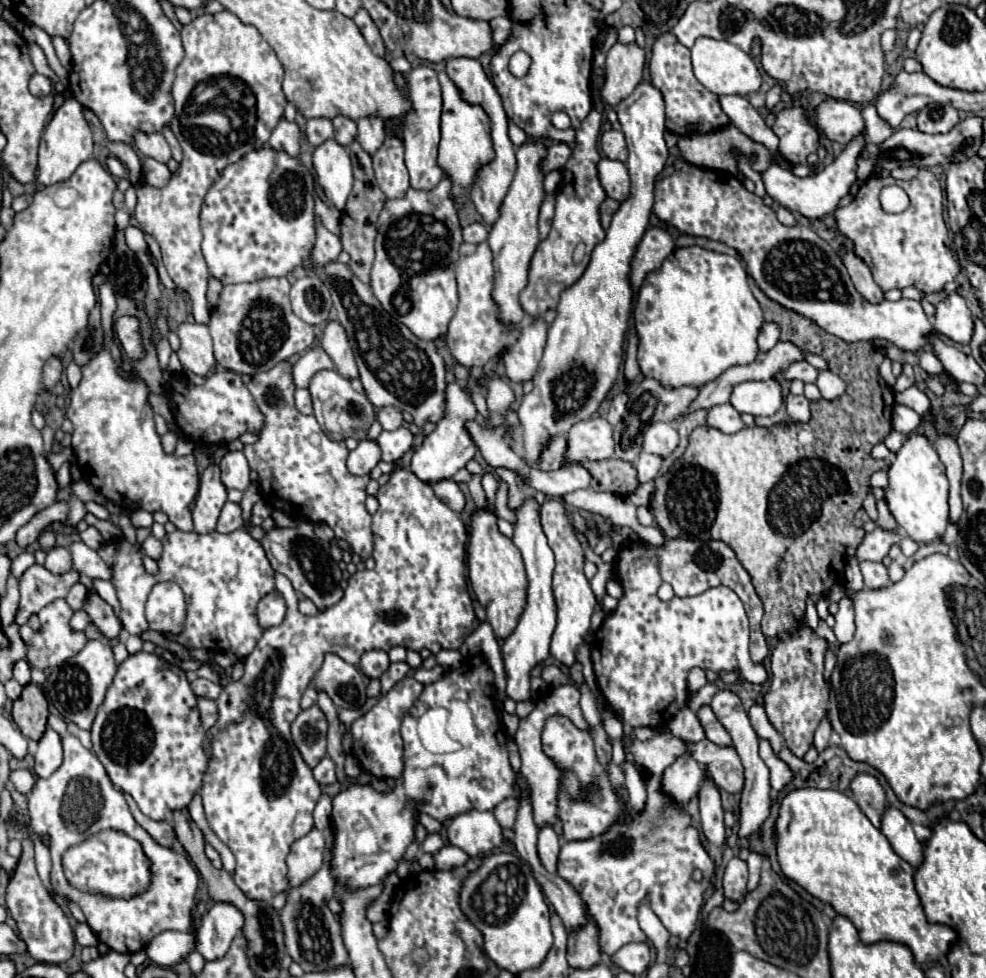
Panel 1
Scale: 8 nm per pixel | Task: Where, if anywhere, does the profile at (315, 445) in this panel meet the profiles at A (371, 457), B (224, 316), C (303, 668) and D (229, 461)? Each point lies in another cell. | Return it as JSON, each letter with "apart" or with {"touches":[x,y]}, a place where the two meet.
{"A":{"touches":[350,471]},"B":{"touches":[269,369]},"C":{"touches":[372,535]},"D":{"touches":[246,459]}}

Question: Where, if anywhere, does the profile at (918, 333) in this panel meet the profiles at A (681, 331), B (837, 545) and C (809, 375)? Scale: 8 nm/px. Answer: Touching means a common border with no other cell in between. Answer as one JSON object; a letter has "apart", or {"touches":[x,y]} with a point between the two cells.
{"A":{"touches":[745,268]},"B":{"touches":[799,313]},"C":"apart"}

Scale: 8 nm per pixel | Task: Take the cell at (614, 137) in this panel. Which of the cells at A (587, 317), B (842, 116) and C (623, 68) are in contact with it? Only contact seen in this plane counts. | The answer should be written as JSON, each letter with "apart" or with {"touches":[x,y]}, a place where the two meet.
{"A":{"touches":[625,144]},"B":"apart","C":"apart"}

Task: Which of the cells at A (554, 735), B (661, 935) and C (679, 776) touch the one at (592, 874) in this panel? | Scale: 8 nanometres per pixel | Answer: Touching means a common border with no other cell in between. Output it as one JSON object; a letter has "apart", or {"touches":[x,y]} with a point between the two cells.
{"A":{"touches":[598,835]},"B":{"touches":[655,914]},"C":{"touches":[669,796]}}

